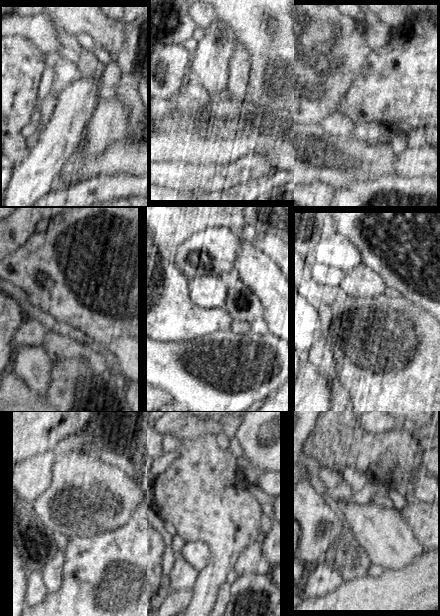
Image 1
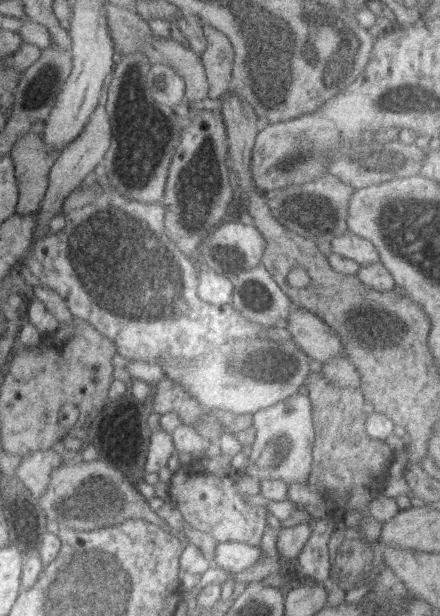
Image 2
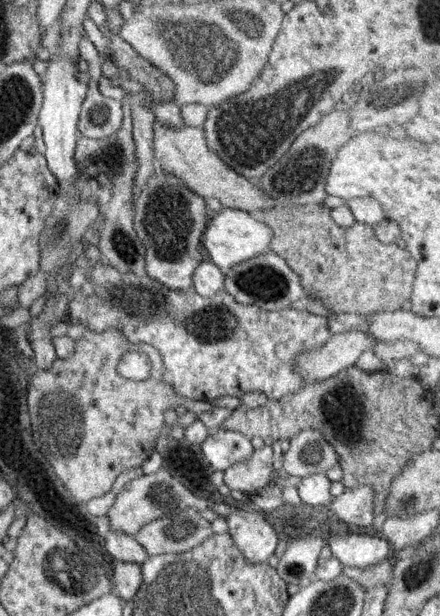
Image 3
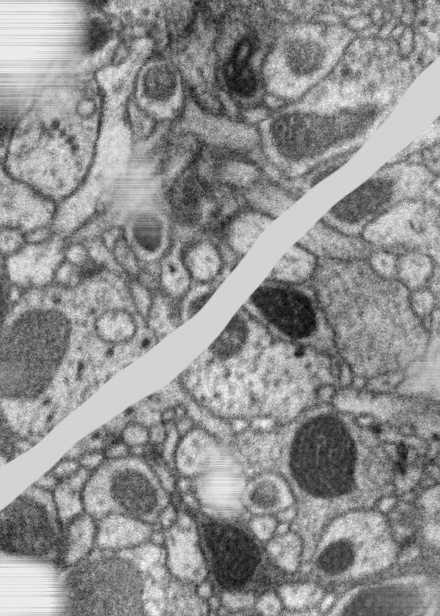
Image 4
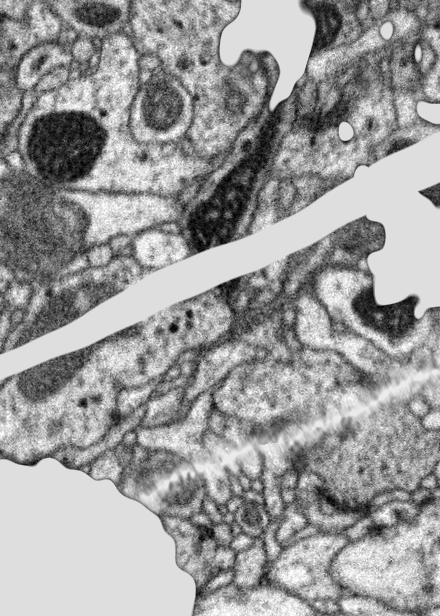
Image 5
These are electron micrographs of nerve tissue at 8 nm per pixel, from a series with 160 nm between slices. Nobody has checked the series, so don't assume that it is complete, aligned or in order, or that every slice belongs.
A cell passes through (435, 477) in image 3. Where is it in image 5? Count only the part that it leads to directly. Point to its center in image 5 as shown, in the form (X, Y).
(303, 568)

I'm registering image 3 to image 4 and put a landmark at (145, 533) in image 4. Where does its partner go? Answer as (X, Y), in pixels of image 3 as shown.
(198, 532)

